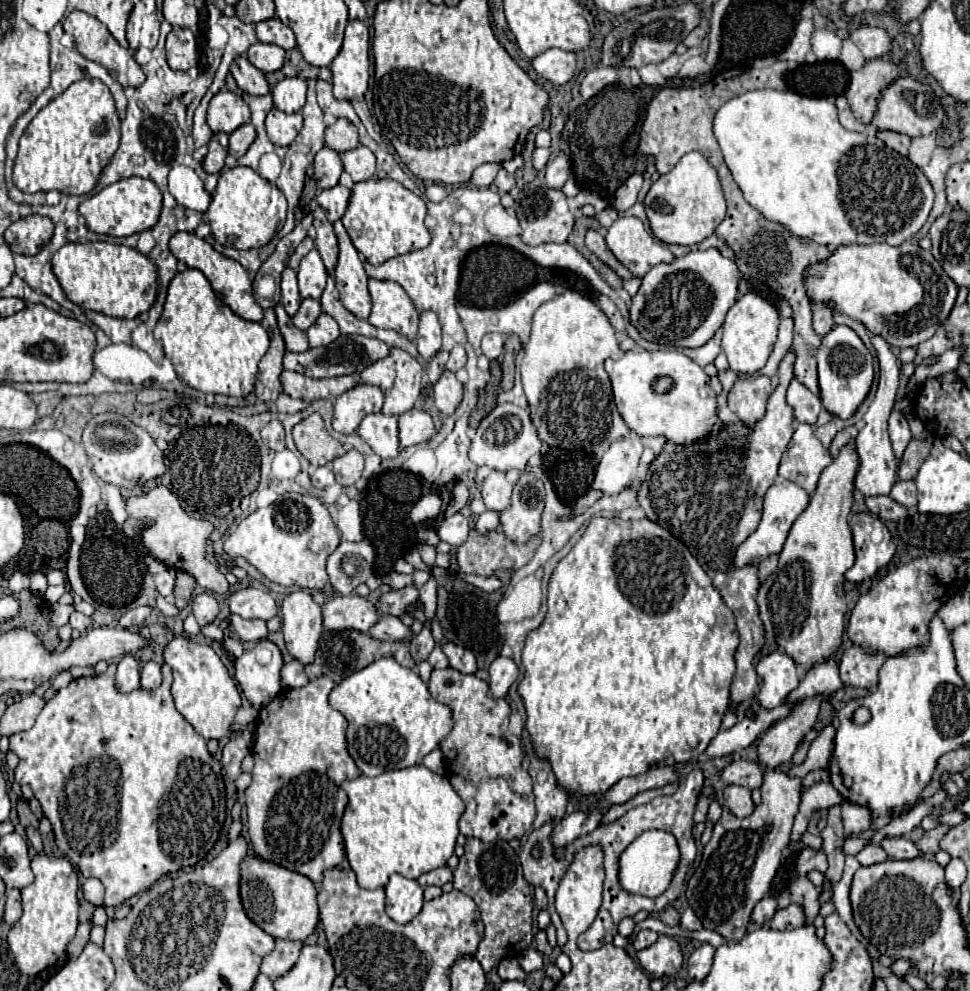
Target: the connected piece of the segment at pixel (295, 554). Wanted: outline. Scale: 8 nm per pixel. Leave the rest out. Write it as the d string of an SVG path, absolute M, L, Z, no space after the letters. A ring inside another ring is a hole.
M282 494L282 498L246 516L224 542L224 552L232 558L246 558L270 582L280 586L300 586L322 590L328 584L326 558L338 548L340 532L326 506L310 494Z

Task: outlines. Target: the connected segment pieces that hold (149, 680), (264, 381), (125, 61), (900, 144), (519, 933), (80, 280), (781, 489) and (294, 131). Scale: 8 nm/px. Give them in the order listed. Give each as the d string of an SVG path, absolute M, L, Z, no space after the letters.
M148 662L144 664L142 668L142 674L140 674L140 686L144 690L154 690L162 684L162 674L160 674L160 664L156 662Z
M268 308L264 312L264 320L260 322L264 326L264 330L270 336L270 348L264 354L262 362L260 362L260 372L256 378L256 386L254 386L254 394L258 396L258 400L262 402L274 402L280 394L282 394L282 382L280 382L280 374L282 374L282 358L286 354L286 346L284 346L284 338L278 330L276 324L276 316L274 310Z
M72 12L72 14L64 20L64 30L68 32L68 28L70 28L72 36L74 36L74 42L76 42L78 52L80 52L84 58L92 60L92 62L102 64L102 66L110 72L110 76L112 76L116 82L120 82L124 88L128 88L128 86L138 88L138 86L146 80L146 76L144 76L140 64L134 60L134 56L132 56L126 48L122 48L122 46L112 38L112 34L108 32L108 28L106 28L102 22L98 22L98 18L90 16L90 14L86 14L86 12Z
M884 130L884 132L878 132L878 138L880 138L886 146L890 146L892 150L896 150L898 154L908 156L908 148L910 148L910 138L908 138L908 136L898 134L898 132L888 132L888 130Z
M466 838L464 856L454 870L454 888L470 896L480 908L484 922L484 938L478 944L476 960L484 972L490 972L502 958L518 956L532 942L532 892L530 884L522 876L522 866L514 848L504 842L482 842L478 838Z
M68 242L54 254L52 270L68 300L84 310L114 318L136 318L148 312L156 300L158 270L154 262L136 248L108 242Z
M778 480L774 486L768 488L766 496L764 496L764 510L762 510L762 520L758 524L758 528L738 546L736 550L736 558L734 558L734 566L746 566L746 564L754 564L764 560L770 554L778 554L788 538L788 532L792 528L792 524L796 522L796 518L806 510L810 498L806 494L806 490L802 490L798 484L790 482L790 480Z
M272 108L266 116L266 130L272 144L290 146L290 142L294 142L302 130L302 114L286 114Z

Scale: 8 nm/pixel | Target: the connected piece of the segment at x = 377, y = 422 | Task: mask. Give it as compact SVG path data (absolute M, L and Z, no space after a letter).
M368 414L360 426L358 436L380 456L396 458L400 452L398 444L398 418L386 414Z

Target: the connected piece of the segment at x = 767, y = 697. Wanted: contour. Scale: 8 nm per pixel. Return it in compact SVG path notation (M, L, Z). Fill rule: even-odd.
M772 652L764 656L758 666L758 702L762 708L778 708L786 702L788 694L798 688L800 676L796 670L796 662L784 652Z

